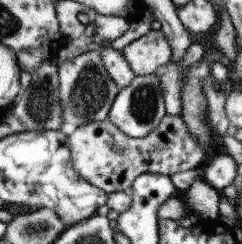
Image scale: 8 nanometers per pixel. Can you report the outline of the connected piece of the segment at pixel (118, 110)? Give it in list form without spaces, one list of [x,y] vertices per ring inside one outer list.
[[[158,73],[135,75],[129,86],[120,89],[109,110],[107,119],[116,124],[128,137],[141,138],[147,136],[166,116],[164,90]]]

